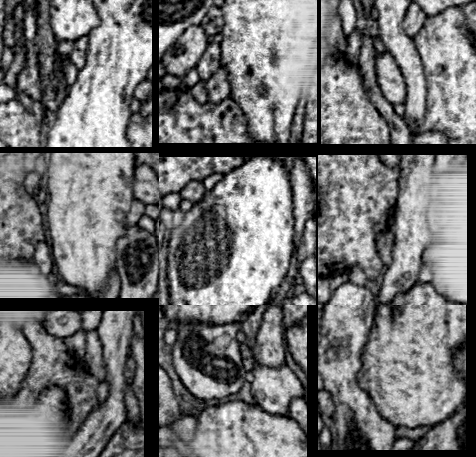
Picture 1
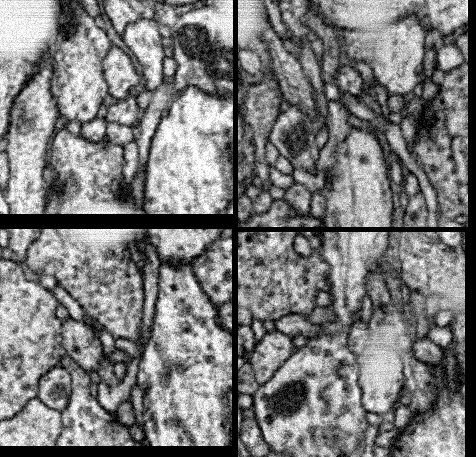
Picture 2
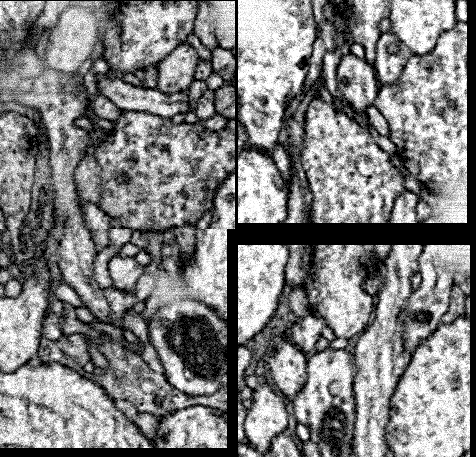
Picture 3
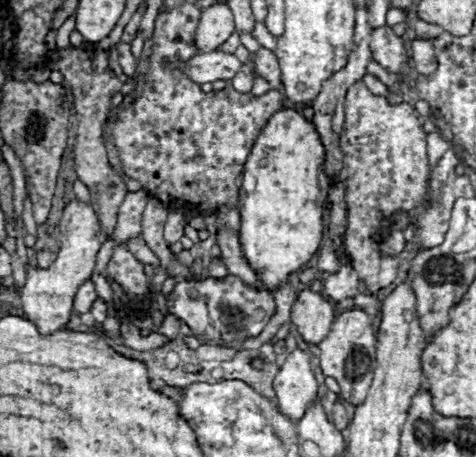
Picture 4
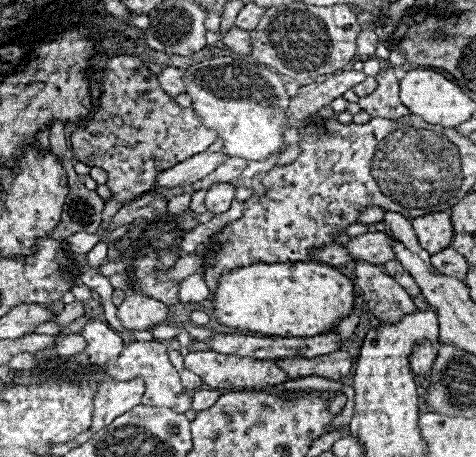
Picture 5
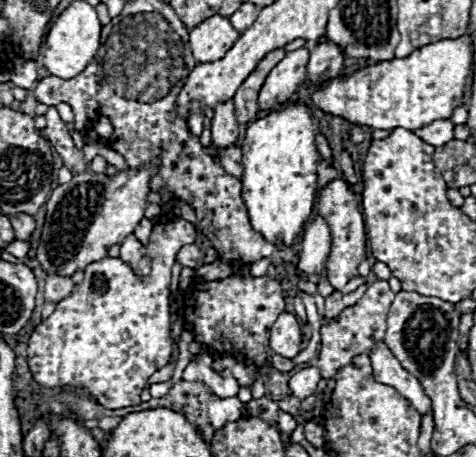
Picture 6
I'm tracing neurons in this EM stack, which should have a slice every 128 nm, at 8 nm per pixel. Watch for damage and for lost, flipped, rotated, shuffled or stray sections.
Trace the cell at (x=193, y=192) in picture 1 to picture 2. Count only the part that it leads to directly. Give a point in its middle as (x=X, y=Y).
(x=242, y=211)

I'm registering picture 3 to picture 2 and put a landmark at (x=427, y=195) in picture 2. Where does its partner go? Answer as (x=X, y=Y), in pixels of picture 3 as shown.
(x=1, y=213)

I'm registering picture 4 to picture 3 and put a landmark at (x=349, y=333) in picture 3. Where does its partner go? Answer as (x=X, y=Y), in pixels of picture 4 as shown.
(x=377, y=287)

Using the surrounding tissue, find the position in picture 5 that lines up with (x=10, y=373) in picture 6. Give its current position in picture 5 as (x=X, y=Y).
(x=103, y=35)

